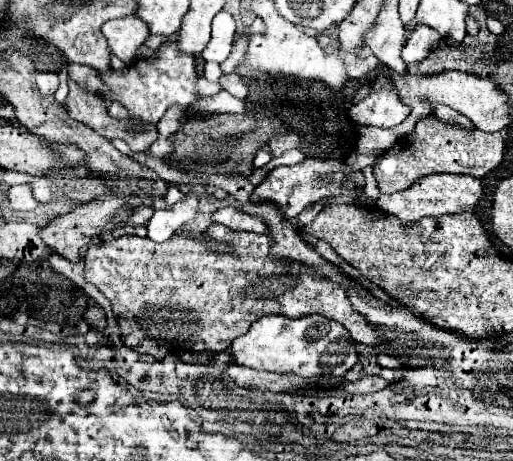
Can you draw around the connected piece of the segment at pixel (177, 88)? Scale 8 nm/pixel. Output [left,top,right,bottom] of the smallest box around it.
[101,39,199,125]

